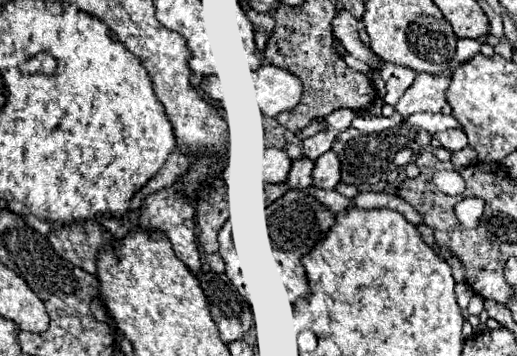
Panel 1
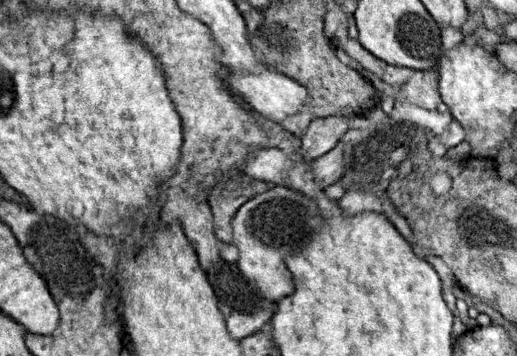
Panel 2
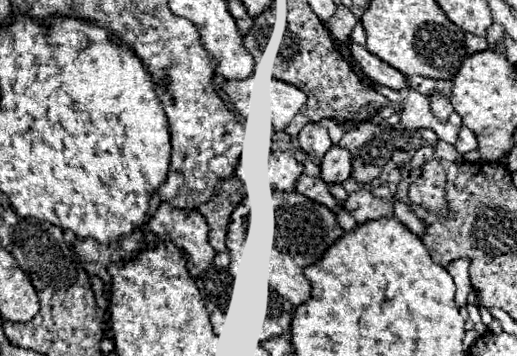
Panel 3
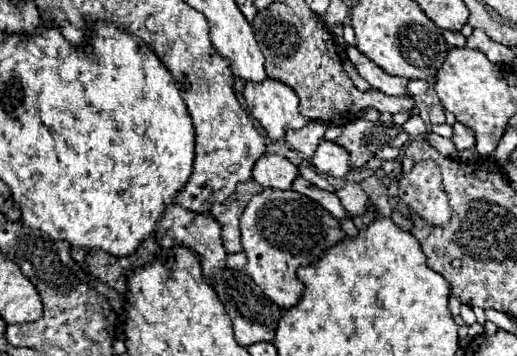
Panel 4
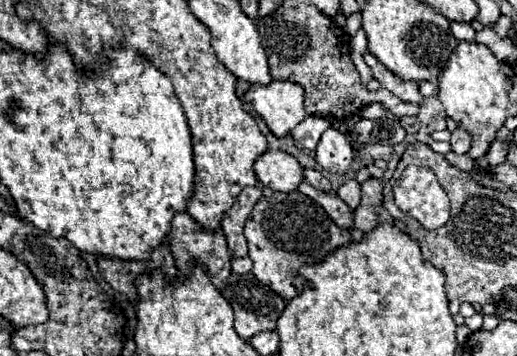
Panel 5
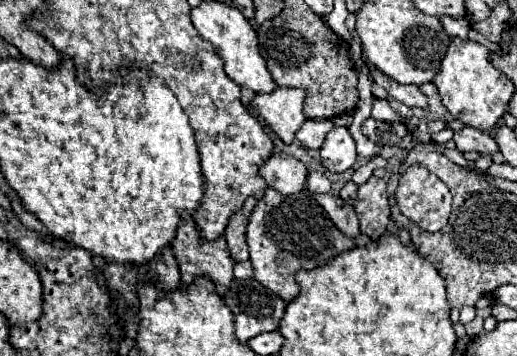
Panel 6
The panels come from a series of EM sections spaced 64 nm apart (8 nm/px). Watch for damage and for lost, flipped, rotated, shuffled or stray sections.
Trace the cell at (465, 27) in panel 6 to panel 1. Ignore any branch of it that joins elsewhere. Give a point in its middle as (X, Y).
(467, 47)

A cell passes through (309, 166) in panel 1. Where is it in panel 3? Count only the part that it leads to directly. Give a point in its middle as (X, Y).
(314, 188)

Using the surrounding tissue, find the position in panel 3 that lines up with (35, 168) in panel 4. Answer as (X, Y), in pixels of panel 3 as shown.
(17, 164)

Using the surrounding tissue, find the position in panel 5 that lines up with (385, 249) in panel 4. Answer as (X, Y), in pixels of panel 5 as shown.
(383, 246)

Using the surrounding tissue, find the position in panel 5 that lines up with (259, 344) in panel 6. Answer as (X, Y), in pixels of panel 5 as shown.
(261, 342)

